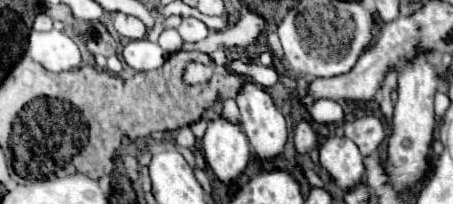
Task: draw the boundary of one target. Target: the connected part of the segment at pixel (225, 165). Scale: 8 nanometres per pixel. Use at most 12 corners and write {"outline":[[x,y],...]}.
{"outline":[[208,123],[202,145],[208,167],[224,183],[250,161],[238,123]]}

